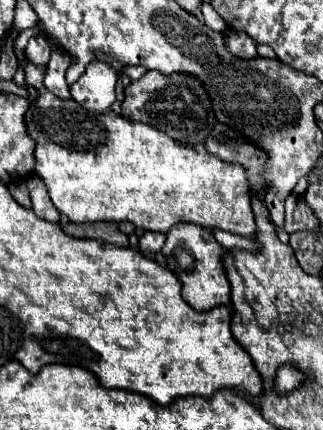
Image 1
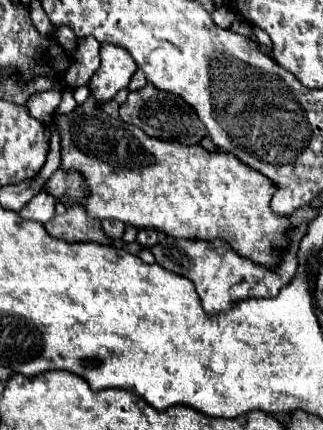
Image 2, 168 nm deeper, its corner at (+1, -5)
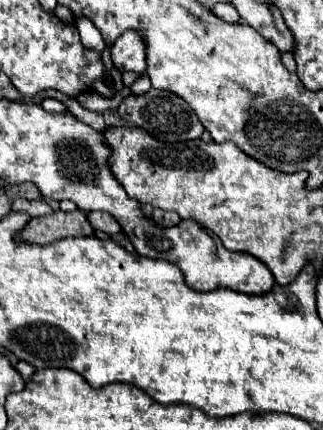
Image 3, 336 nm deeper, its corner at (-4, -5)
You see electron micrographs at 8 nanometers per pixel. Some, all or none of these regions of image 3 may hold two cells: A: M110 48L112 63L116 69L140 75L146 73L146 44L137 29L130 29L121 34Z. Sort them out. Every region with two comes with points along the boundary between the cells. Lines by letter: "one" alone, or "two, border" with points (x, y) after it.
A: one

